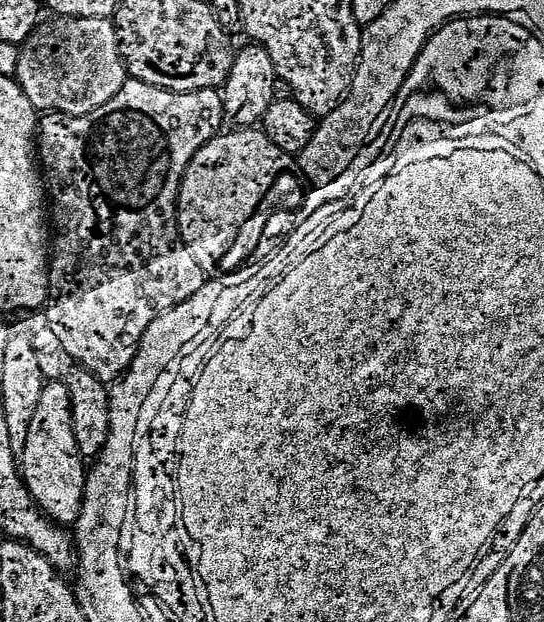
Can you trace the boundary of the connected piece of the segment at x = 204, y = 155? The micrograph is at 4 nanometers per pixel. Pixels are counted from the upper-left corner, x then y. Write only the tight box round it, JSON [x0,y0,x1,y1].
[178,129,287,277]

